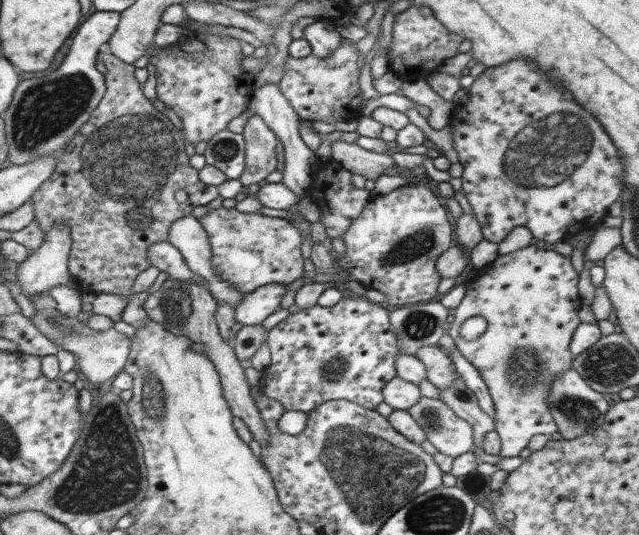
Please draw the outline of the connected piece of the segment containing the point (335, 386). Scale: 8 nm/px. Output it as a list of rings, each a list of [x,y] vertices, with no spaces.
[[[345,293],[333,307],[317,305],[303,308],[273,327],[266,340],[271,353],[271,365],[264,369],[260,387],[267,397],[277,400],[286,411],[309,412],[331,400],[347,400],[375,410],[383,401],[382,387],[397,377],[395,359],[400,349],[397,336],[391,328],[389,311],[365,297]]]

